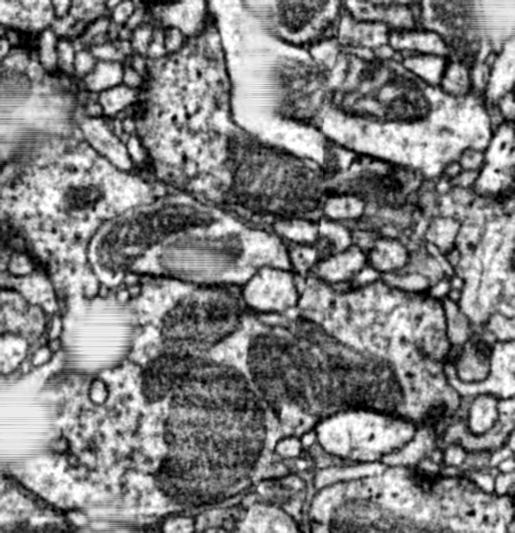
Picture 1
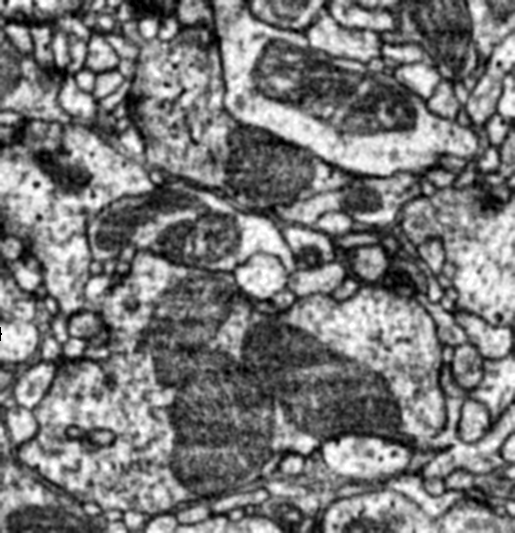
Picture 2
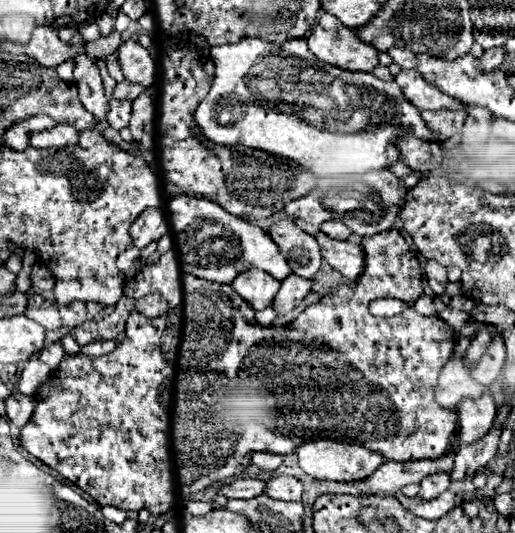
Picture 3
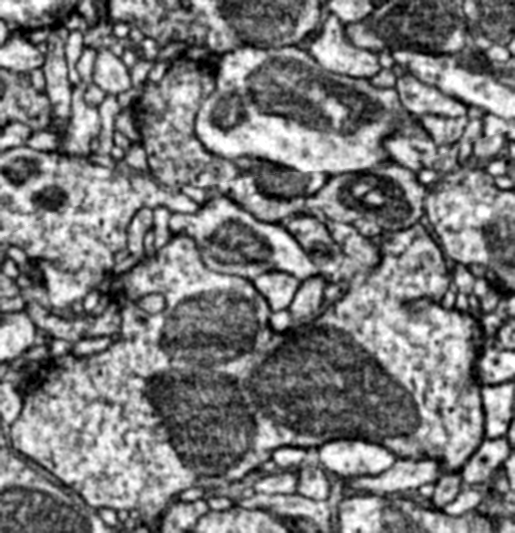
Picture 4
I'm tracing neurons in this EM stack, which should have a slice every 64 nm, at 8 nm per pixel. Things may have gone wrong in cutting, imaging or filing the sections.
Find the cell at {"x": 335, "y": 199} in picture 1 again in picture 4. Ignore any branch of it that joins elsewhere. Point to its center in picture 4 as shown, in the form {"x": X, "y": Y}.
{"x": 369, "y": 229}

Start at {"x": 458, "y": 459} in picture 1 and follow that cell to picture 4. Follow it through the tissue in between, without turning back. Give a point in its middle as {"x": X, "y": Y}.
{"x": 448, "y": 486}

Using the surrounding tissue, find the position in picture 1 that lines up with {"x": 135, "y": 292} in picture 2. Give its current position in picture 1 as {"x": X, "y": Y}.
{"x": 141, "y": 310}

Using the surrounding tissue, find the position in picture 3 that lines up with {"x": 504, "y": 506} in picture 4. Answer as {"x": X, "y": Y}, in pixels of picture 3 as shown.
{"x": 486, "y": 509}

